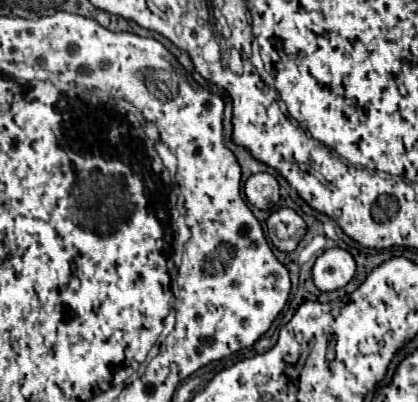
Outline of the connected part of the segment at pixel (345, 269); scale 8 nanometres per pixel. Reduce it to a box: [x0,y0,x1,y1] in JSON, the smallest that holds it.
[313,247,355,291]

